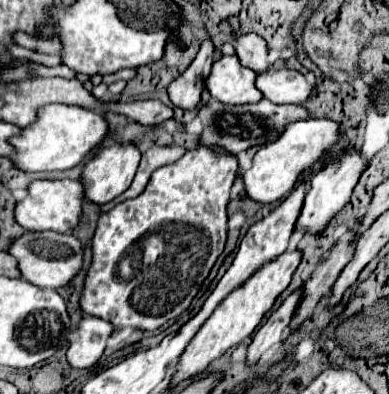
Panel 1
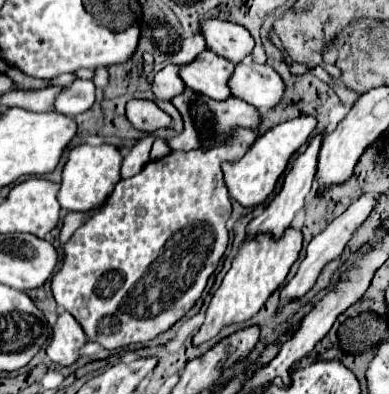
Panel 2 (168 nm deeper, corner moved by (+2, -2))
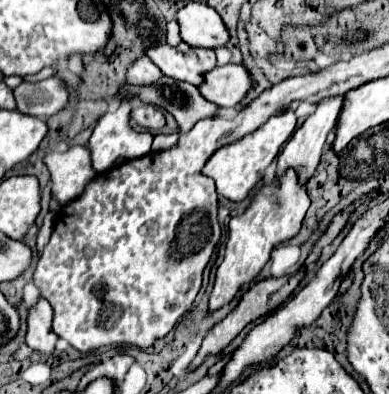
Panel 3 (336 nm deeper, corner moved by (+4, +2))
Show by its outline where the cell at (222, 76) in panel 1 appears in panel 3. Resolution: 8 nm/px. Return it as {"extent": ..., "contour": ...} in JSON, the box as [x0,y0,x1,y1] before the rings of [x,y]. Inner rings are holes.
{"extent":[145,43,217,85],"contour":[[[161,43],[149,47],[145,55],[161,69],[165,77],[187,81],[193,85],[203,83],[203,75],[217,65],[213,49],[195,49],[187,43],[179,43],[177,47]]]}

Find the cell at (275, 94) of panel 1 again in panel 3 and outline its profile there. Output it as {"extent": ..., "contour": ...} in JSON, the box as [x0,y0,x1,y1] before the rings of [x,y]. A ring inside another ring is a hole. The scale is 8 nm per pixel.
{"extent":[199,65,251,107],"contour":[[[243,65],[215,67],[205,75],[205,83],[199,85],[201,95],[217,107],[235,107],[251,87],[251,77]]]}

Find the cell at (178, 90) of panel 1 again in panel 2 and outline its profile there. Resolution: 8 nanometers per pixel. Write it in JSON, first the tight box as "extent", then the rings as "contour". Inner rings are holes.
{"extent":[153,63,187,101],"contour":[[[167,63],[153,77],[153,93],[157,99],[163,99],[163,101],[171,101],[175,95],[181,95],[185,87],[187,85],[183,85],[183,79],[179,79],[177,63]]]}

